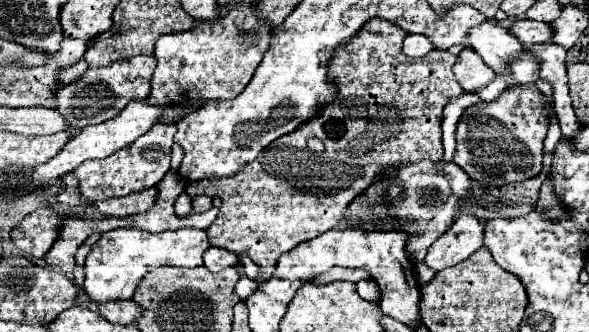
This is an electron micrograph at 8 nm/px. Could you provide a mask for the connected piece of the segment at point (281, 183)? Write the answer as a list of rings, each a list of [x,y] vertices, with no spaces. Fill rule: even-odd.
[[[374,18],[374,20],[366,22],[364,28],[362,28],[362,32],[358,32],[358,36],[354,36],[354,40],[352,40],[350,44],[338,48],[334,60],[330,62],[328,76],[330,76],[330,78],[338,84],[338,88],[340,88],[338,100],[336,100],[334,104],[326,106],[314,120],[302,124],[302,128],[298,128],[298,132],[286,134],[286,136],[278,138],[274,144],[266,146],[266,148],[256,156],[256,160],[244,164],[242,170],[238,170],[234,176],[230,176],[230,178],[212,178],[212,180],[202,180],[202,182],[190,182],[190,184],[186,186],[186,192],[188,192],[190,196],[208,194],[208,196],[212,196],[212,198],[220,198],[220,200],[222,200],[222,206],[220,206],[220,212],[218,212],[216,220],[214,220],[208,230],[206,230],[209,244],[218,246],[218,248],[226,248],[226,250],[230,250],[230,252],[234,252],[234,254],[248,254],[248,256],[252,258],[252,262],[260,268],[260,274],[272,274],[272,272],[274,272],[274,266],[276,266],[276,262],[278,262],[278,258],[280,258],[280,254],[292,250],[292,248],[298,246],[300,242],[306,242],[306,240],[310,240],[310,238],[314,238],[314,236],[320,236],[320,234],[326,232],[326,230],[336,228],[336,226],[338,226],[338,220],[344,218],[344,212],[346,212],[348,204],[350,204],[356,196],[360,196],[388,166],[394,166],[396,162],[402,162],[402,160],[424,160],[424,158],[426,158],[426,160],[434,160],[434,162],[442,160],[442,152],[444,152],[444,150],[442,150],[442,140],[440,140],[440,138],[442,138],[442,130],[440,130],[442,110],[444,110],[446,100],[450,100],[450,96],[460,96],[460,94],[464,92],[464,90],[460,88],[460,84],[456,82],[454,74],[452,74],[452,66],[454,66],[454,62],[456,62],[456,56],[452,56],[452,54],[446,52],[446,50],[432,50],[432,52],[428,52],[424,58],[414,58],[414,60],[412,60],[412,58],[408,58],[408,56],[402,52],[402,40],[404,40],[404,38],[406,38],[406,32],[404,32],[400,26],[396,26],[396,24],[388,22],[388,20]],[[308,138],[320,138],[320,140],[324,142],[324,146],[326,146],[326,152],[324,152],[324,154],[314,154],[314,152],[310,152],[308,146],[306,146]]]

